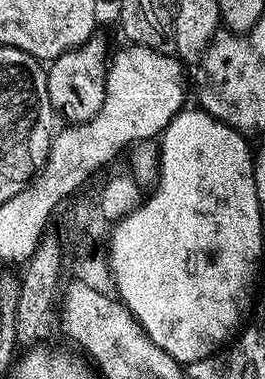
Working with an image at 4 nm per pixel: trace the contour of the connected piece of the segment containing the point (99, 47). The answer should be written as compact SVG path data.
M98 34L91 36L80 47L58 56L47 67L46 85L49 102L69 123L86 122L92 119L104 102L109 52L105 40L100 36Z

